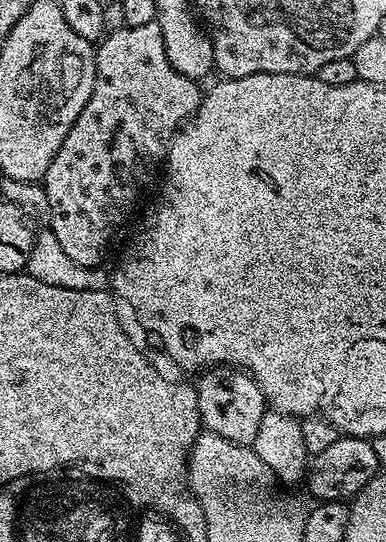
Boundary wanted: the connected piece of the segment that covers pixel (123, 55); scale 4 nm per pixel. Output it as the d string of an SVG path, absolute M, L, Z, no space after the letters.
M157 20L148 22L148 26L132 26L117 29L114 32L106 32L104 39L97 45L95 58L95 82L92 86L91 97L88 98L87 105L81 110L79 117L76 118L75 124L69 130L67 137L64 138L63 145L56 152L56 156L48 166L47 174L44 179L44 187L46 190L46 200L44 203L45 210L50 211L50 222L48 228L54 232L56 239L60 242L61 249L78 262L80 266L86 268L96 267L103 263L106 251L110 248L110 239L114 236L114 231L118 228L118 219L125 214L130 208L133 200L138 200L142 196L142 191L149 186L159 175L160 169L163 167L166 152L170 148L170 142L174 138L174 133L182 127L183 123L189 121L194 115L194 111L200 106L204 92L200 87L199 81L190 80L184 74L180 74L180 70L176 70L172 66L172 62L168 62L166 51L164 50L164 34L160 30Z

